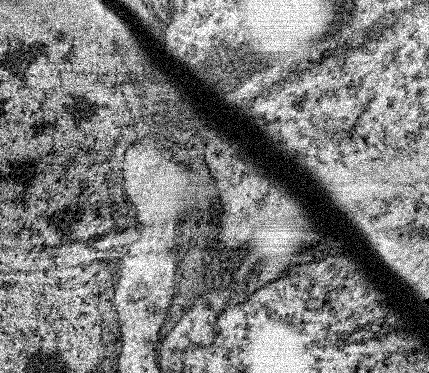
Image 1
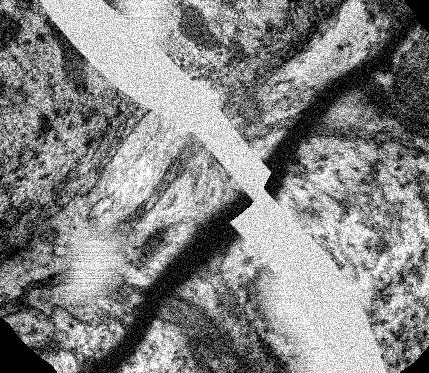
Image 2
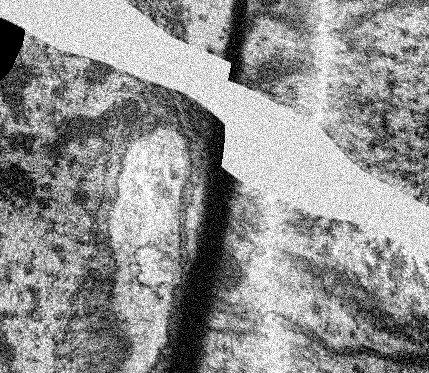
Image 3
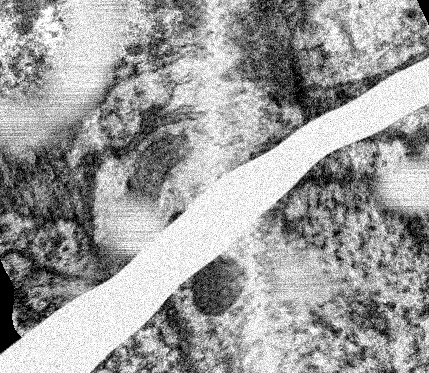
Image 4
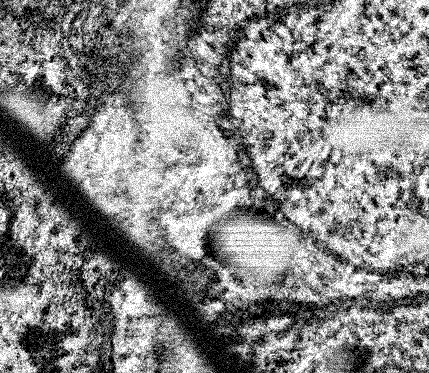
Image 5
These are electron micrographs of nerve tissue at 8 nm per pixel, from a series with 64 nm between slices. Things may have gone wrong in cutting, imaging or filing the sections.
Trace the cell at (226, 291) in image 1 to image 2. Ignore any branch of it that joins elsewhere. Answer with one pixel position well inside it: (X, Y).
(82, 302)

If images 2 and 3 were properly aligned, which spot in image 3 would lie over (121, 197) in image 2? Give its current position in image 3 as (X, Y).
(151, 245)

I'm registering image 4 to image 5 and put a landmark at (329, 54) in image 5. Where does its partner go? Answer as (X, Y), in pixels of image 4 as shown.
(399, 270)

